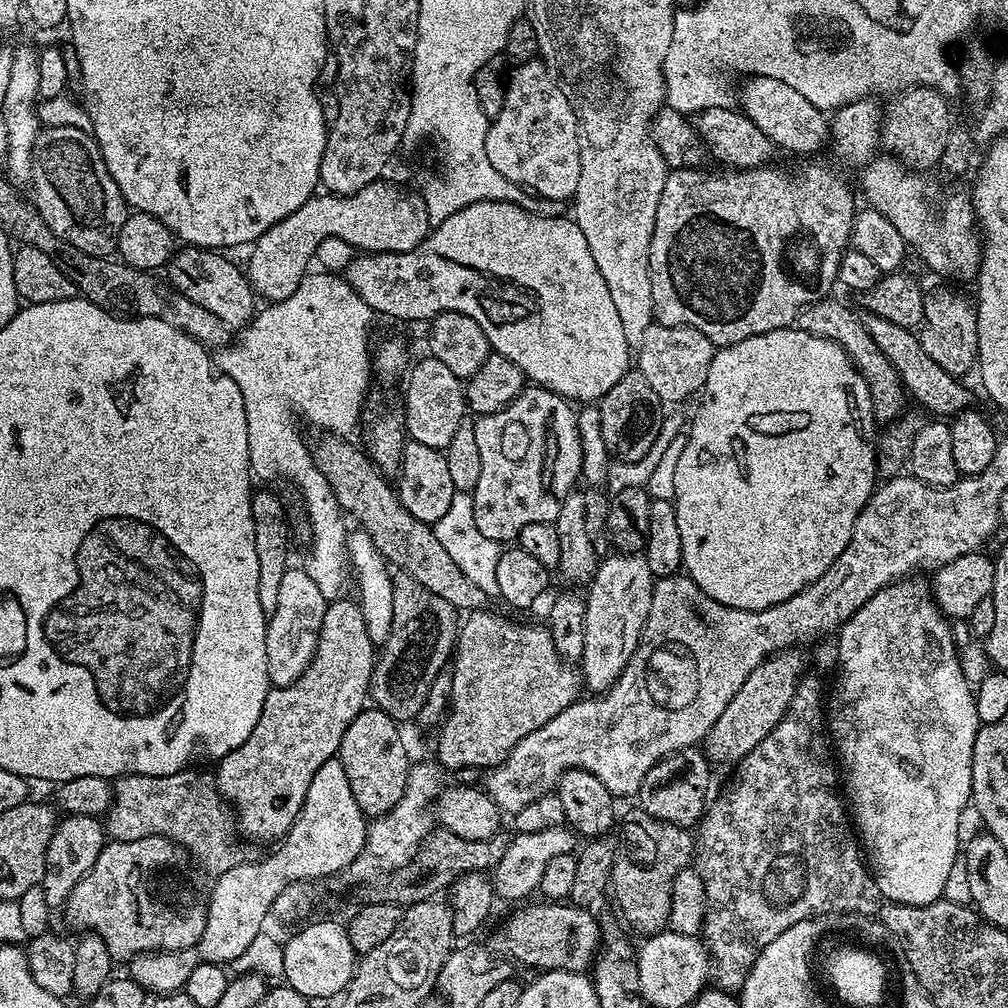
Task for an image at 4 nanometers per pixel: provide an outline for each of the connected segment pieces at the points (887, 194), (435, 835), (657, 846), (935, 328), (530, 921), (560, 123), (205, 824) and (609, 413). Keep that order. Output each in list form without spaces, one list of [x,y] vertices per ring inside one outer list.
[[[880,154],[867,161],[863,165],[864,173],[860,176],[860,188],[864,191],[864,196],[871,207],[877,208],[902,234],[904,243],[908,245],[913,253],[920,255],[920,260],[932,272],[937,272],[940,276],[945,276],[945,281],[968,280],[975,281],[980,272],[980,250],[982,247],[982,237],[978,231],[976,222],[976,212],[972,209],[972,201],[967,195],[956,192],[953,196],[948,196],[939,204],[932,197],[931,175],[920,170],[913,170],[907,164],[901,164],[895,156],[891,154]]]
[[[437,827],[430,831],[421,842],[414,862],[405,865],[388,880],[390,882],[383,899],[389,904],[407,906],[439,897],[440,891],[443,888],[444,891],[451,889],[452,884],[458,878],[470,872],[487,873],[495,869],[496,864],[502,862],[509,843],[509,837],[507,835],[504,837],[504,834],[497,834],[482,841],[474,841],[460,838],[457,834],[448,832],[444,827]]]
[[[635,810],[624,820],[624,829],[618,837],[616,856],[613,858],[610,892],[616,895],[616,904],[624,915],[623,923],[629,929],[637,928],[643,934],[663,932],[668,927],[671,908],[672,880],[694,856],[694,836],[687,828],[679,828],[670,822],[662,822],[642,810]]]
[[[941,285],[932,290],[930,288],[925,293],[922,322],[916,333],[924,351],[938,363],[938,366],[952,376],[962,378],[971,367],[975,367],[978,360],[975,305],[969,297],[967,299],[958,291],[950,289],[953,287]]]
[[[569,902],[532,903],[517,907],[520,909],[497,930],[492,944],[504,955],[501,957],[545,972],[587,973],[602,939],[601,921],[596,921],[589,909],[578,908]]]
[[[535,58],[517,63],[508,78],[506,102],[502,102],[498,115],[491,117],[486,134],[486,158],[490,158],[494,170],[498,170],[502,178],[510,178],[510,182],[545,201],[571,201],[578,190],[580,141],[580,128],[576,125],[574,110],[570,102],[566,102],[566,94],[562,94],[556,77],[548,71],[543,60]]]
[[[185,770],[165,776],[119,777],[112,784],[112,805],[106,813],[107,835],[112,840],[122,842],[134,842],[138,838],[151,836],[172,840],[197,865],[204,864],[212,878],[226,873],[235,864],[248,860],[249,845],[238,838],[234,831],[229,805],[215,783],[196,771],[200,770]]]
[[[625,372],[623,378],[614,382],[614,386],[610,386],[610,390],[599,400],[598,407],[602,414],[602,442],[606,442],[606,450],[613,461],[638,462],[638,458],[653,455],[652,447],[660,436],[666,408],[641,372]]]

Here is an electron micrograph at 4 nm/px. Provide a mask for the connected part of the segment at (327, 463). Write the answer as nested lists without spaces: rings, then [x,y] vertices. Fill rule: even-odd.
[[[324,434],[317,444],[311,445],[312,460],[318,466],[322,478],[334,490],[334,498],[338,498],[341,509],[349,517],[357,520],[359,527],[378,546],[385,560],[396,572],[404,572],[414,582],[418,582],[430,594],[438,594],[438,598],[446,598],[450,606],[457,610],[480,610],[490,600],[489,593],[478,590],[458,565],[454,558],[446,554],[442,542],[438,542],[433,525],[418,522],[402,506],[397,489],[387,484],[375,464],[359,447],[351,444],[351,439],[343,435]]]

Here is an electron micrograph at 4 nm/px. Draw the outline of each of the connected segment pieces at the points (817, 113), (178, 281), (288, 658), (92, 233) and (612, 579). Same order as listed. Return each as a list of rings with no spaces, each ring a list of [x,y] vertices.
[[[750,76],[743,81],[744,85],[738,88],[739,107],[752,121],[770,138],[770,142],[777,148],[785,148],[794,152],[800,158],[808,158],[811,152],[827,145],[830,140],[830,120],[814,102],[802,98],[794,86],[786,86],[786,82],[778,82],[778,78],[765,76]]]
[[[180,246],[175,249],[166,265],[168,280],[181,296],[190,298],[202,310],[210,310],[230,330],[243,329],[252,323],[257,311],[257,293],[253,291],[245,269],[227,260],[225,253],[211,248]]]
[[[290,566],[278,589],[278,606],[274,614],[267,617],[266,630],[266,670],[271,687],[290,686],[306,670],[316,652],[316,643],[322,630],[322,618],[326,614],[329,601],[322,598],[314,578],[310,578],[307,567]]]
[[[74,126],[41,127],[34,142],[31,191],[36,191],[34,207],[58,238],[86,250],[86,254],[111,257],[117,251],[119,230],[130,209],[110,178],[95,136]]]
[[[611,554],[599,561],[596,577],[586,588],[584,621],[586,646],[578,671],[582,684],[589,693],[603,694],[613,688],[626,670],[630,658],[640,641],[640,632],[650,614],[654,577],[642,554]]]

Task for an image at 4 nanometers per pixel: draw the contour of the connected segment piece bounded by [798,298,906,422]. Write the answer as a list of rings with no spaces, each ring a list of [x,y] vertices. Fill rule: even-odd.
[[[832,299],[818,300],[809,308],[803,308],[798,317],[798,326],[803,332],[809,332],[818,338],[826,338],[830,342],[842,346],[842,350],[846,350],[852,364],[868,383],[868,389],[872,395],[872,413],[876,416],[877,421],[895,422],[899,420],[905,411],[906,391],[898,370],[894,370],[890,358],[886,358],[886,354],[882,354],[882,350],[878,350],[878,346],[874,346],[874,338],[870,338],[870,334],[866,334],[866,326],[862,326],[860,316],[853,315],[842,301]]]

